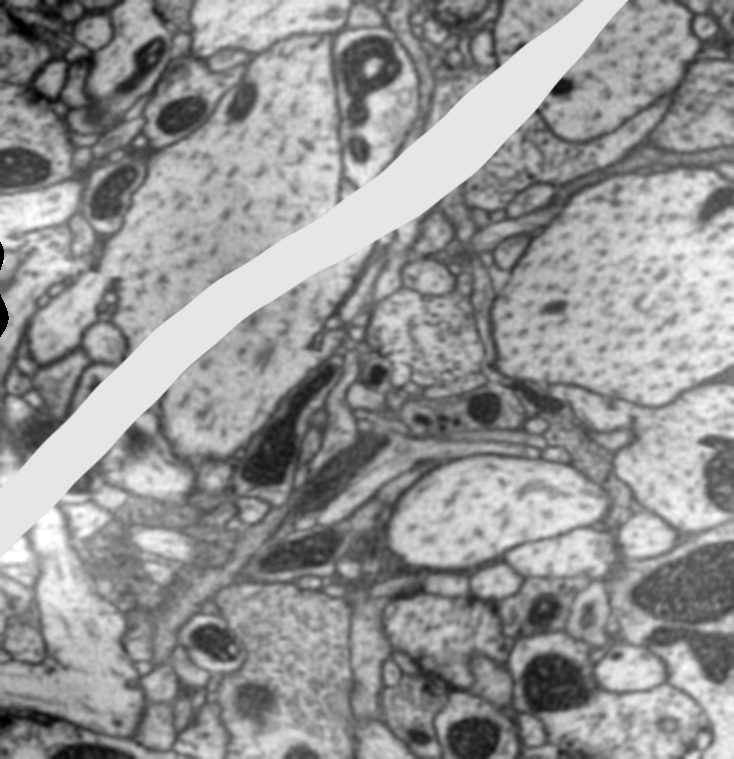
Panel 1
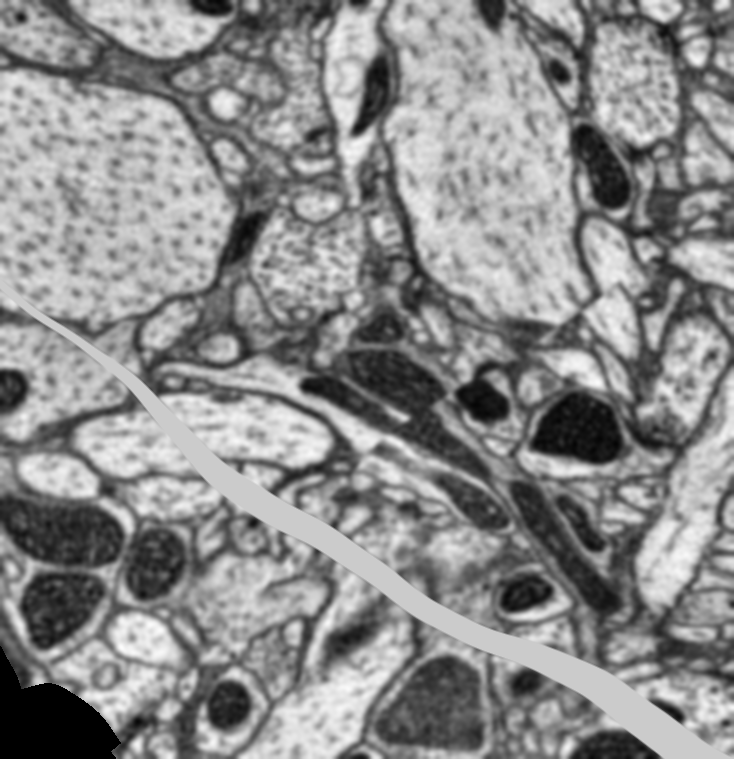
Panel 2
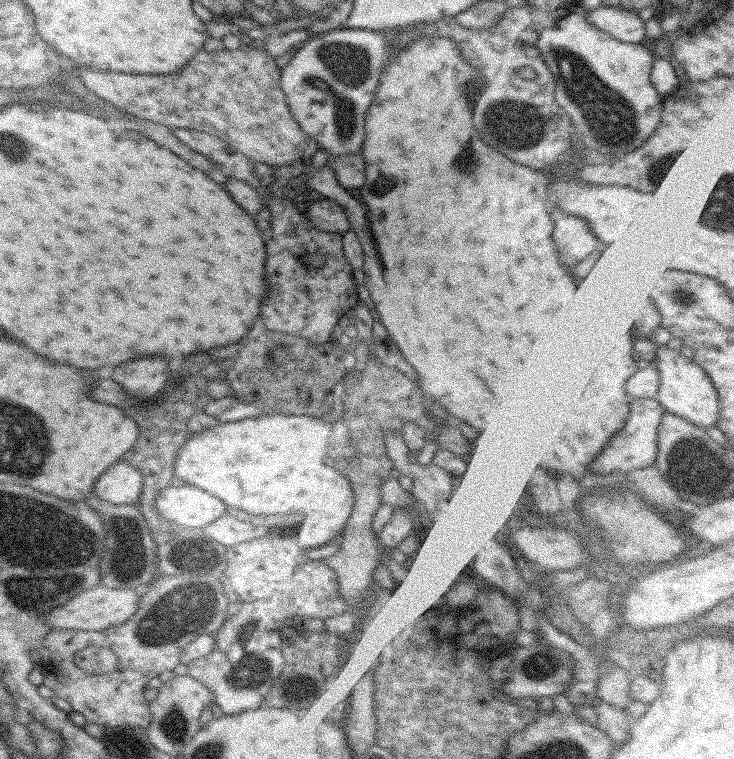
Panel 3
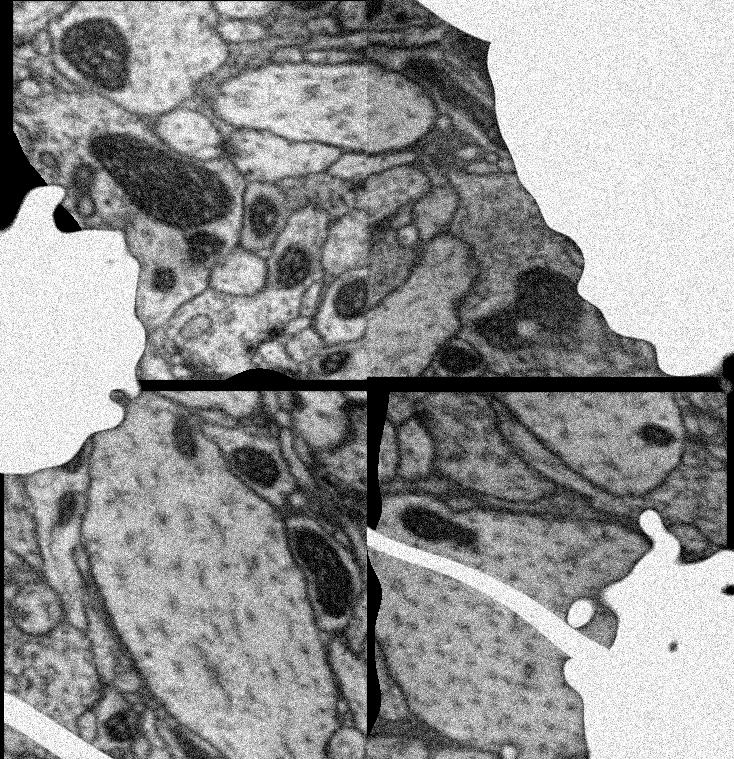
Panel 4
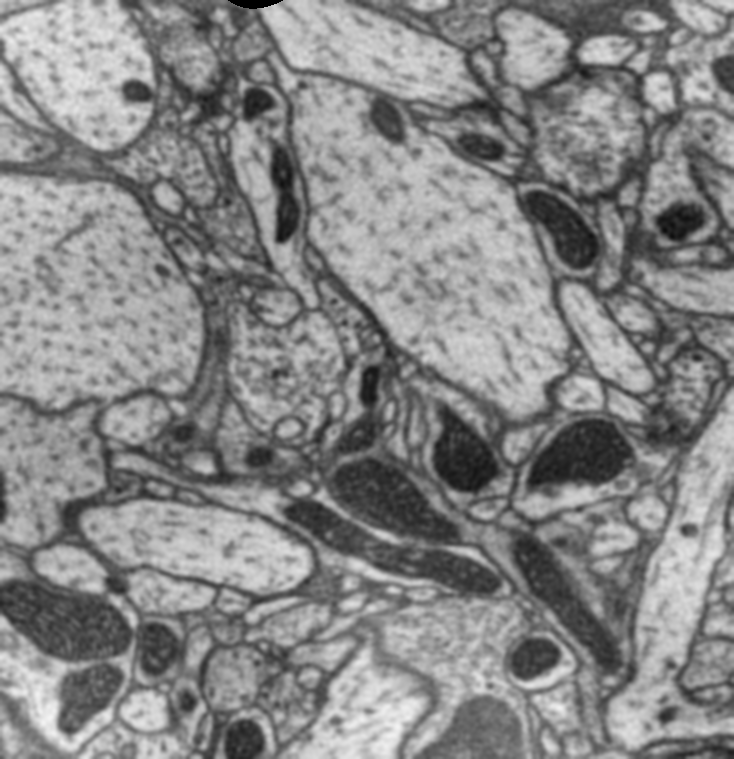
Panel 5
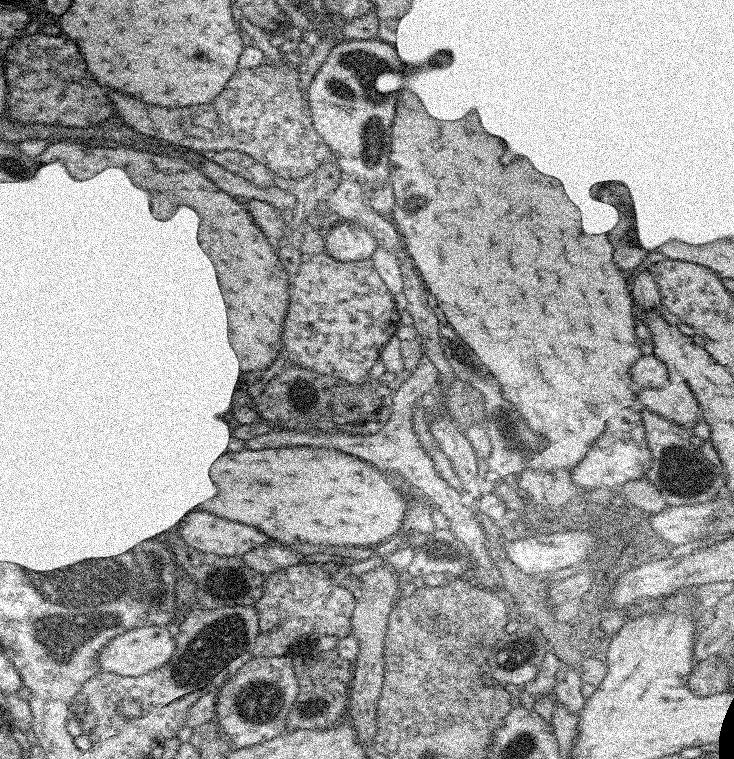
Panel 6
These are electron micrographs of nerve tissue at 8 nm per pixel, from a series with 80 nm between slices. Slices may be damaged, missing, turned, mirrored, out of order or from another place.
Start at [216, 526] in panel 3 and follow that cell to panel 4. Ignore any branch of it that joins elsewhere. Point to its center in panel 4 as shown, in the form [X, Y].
[352, 166]

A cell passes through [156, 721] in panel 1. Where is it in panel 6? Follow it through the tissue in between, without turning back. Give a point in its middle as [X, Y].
[564, 729]

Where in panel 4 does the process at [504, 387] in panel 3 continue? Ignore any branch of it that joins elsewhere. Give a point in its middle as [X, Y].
[203, 583]

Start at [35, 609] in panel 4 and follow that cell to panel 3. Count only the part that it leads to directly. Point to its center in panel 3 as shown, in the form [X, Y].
[324, 216]

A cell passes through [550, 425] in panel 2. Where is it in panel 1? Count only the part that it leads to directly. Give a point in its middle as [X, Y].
[140, 459]

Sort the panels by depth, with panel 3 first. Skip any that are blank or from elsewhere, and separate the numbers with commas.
3, 6, 1, 4, 5, 2

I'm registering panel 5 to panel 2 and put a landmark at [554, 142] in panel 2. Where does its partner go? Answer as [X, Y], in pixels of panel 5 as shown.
[496, 206]

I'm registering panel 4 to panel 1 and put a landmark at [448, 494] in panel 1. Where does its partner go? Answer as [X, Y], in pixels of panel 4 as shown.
[389, 95]

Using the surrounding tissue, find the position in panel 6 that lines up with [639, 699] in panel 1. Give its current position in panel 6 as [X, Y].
[140, 683]

